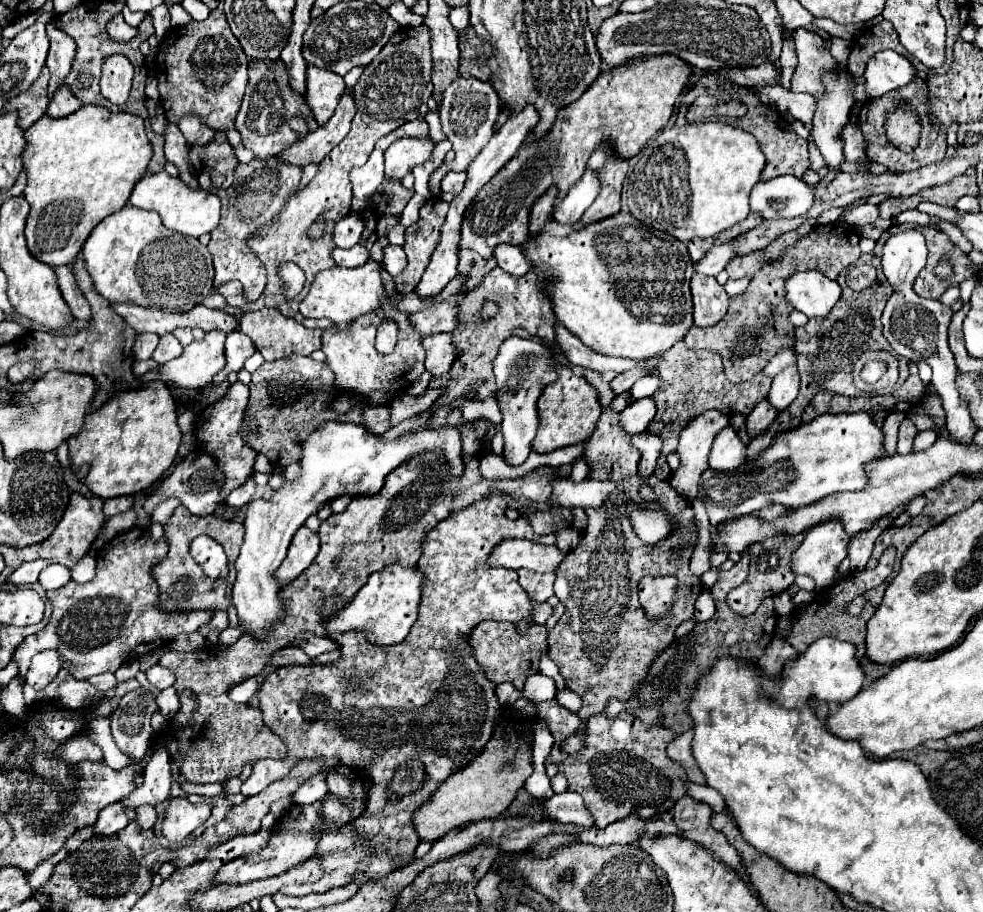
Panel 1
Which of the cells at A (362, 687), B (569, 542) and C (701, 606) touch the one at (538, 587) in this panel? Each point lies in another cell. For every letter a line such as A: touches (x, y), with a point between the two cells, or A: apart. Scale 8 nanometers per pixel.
A: touches (526, 591)
B: apart
C: apart

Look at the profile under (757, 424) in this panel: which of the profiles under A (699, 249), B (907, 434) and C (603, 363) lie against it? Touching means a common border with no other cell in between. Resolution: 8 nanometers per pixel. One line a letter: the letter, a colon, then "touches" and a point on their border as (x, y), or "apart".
A: apart
B: apart
C: apart

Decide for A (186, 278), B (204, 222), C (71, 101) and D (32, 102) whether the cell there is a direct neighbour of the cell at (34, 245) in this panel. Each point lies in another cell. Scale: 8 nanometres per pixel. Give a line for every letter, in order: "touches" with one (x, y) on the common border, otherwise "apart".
A: touches (96, 226)
B: touches (134, 185)
C: touches (63, 115)
D: touches (36, 120)

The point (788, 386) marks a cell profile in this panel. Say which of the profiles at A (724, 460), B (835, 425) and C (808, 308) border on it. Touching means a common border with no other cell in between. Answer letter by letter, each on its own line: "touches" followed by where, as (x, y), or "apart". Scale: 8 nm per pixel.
A: apart
B: apart
C: apart

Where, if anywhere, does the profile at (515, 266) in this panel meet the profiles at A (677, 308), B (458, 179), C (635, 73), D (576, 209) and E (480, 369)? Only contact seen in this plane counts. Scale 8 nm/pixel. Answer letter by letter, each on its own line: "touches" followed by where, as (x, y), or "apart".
A: touches (525, 257)
B: apart
C: touches (503, 243)
D: apart
E: touches (512, 275)

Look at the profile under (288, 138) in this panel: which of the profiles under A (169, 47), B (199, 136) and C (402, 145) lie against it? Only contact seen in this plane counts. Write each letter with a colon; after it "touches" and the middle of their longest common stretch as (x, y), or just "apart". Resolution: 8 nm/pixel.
A: touches (243, 94)
B: apart
C: apart

